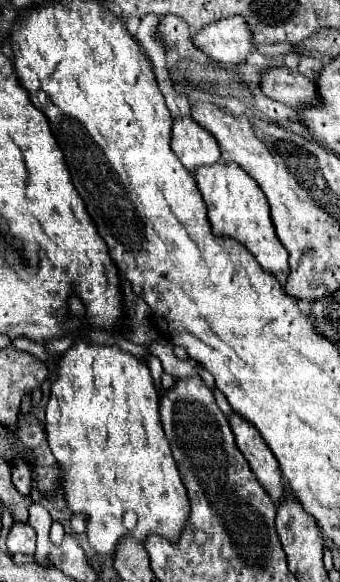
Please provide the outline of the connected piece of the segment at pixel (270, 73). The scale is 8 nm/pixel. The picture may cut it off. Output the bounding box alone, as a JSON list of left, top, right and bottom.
[260,67,318,107]

